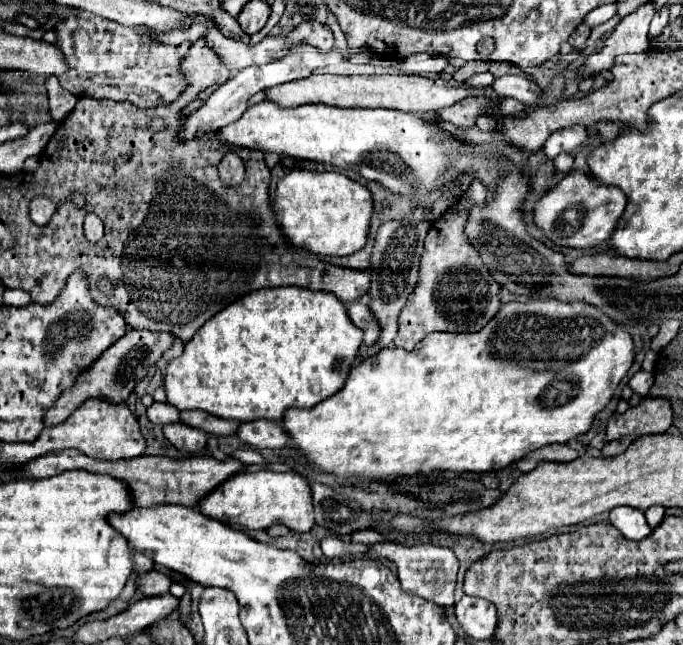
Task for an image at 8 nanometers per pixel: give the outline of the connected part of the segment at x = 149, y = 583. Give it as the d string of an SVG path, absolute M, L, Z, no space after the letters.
M151 570L145 574L137 574L137 592L143 598L155 596L155 594L165 594L165 592L169 592L169 586L171 586L171 580L161 572Z

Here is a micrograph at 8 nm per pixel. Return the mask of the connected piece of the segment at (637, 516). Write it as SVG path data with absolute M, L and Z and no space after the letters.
M631 506L613 508L609 514L609 522L627 538L627 540L643 540L651 534L651 528L641 510L633 510Z

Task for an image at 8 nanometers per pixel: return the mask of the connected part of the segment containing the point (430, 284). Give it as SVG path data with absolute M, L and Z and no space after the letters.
M475 178L469 188L467 202L455 202L439 220L431 224L425 238L425 252L421 256L419 280L399 314L399 332L393 344L397 348L413 350L431 332L479 332L499 310L501 286L495 282L479 252L465 234L465 222L473 206L483 206L487 200L487 186Z

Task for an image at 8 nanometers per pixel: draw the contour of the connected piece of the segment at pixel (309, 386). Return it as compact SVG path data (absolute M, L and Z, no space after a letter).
M297 286L255 290L209 318L185 344L185 352L167 362L163 372L167 402L177 410L203 410L239 422L281 420L287 408L313 408L323 398L341 390L355 362L361 338L363 334L349 322L345 306L333 294Z

